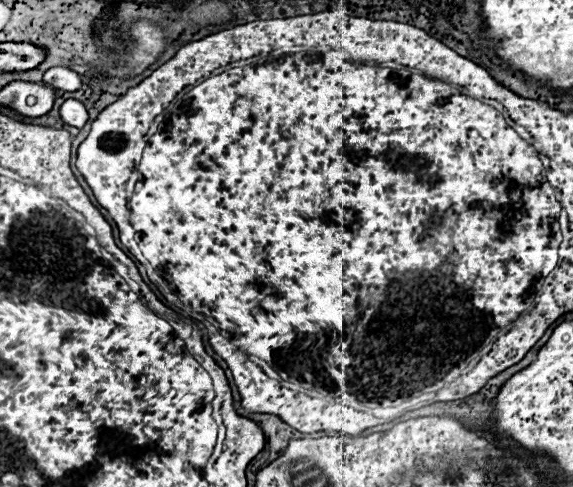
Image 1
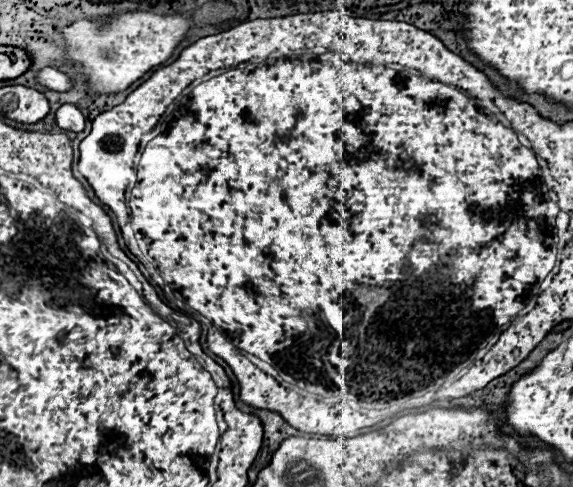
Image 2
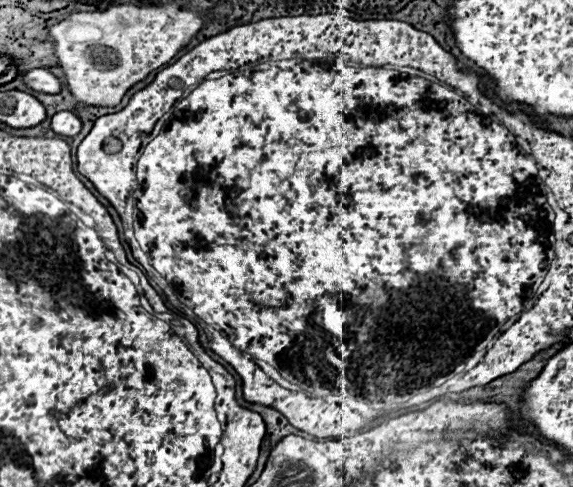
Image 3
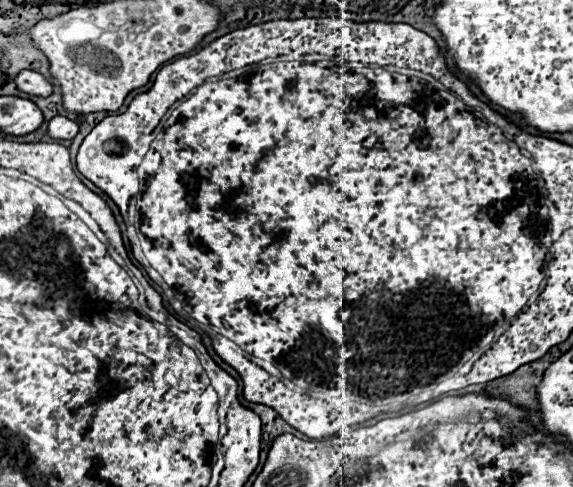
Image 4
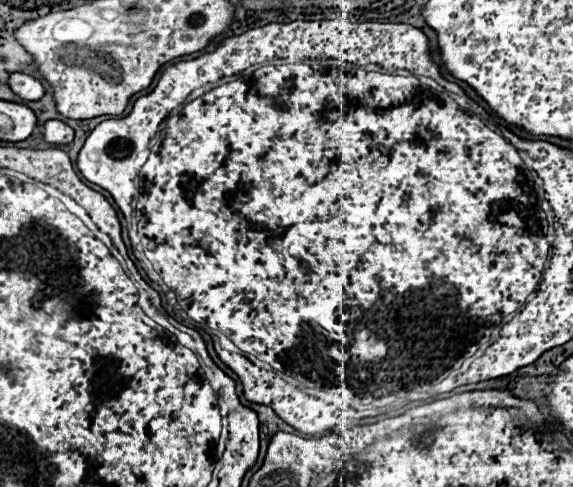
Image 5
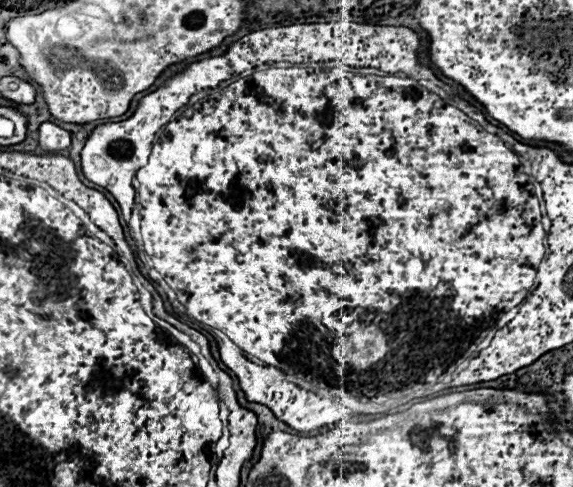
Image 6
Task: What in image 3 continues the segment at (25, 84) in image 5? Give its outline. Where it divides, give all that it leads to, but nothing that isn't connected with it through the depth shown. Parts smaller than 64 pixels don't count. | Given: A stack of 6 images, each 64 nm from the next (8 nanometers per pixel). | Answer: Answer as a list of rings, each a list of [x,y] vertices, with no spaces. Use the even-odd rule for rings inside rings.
[[[34,68],[24,74],[26,86],[30,86],[36,92],[44,94],[58,94],[62,90],[62,82],[56,74],[52,74],[48,68]]]

